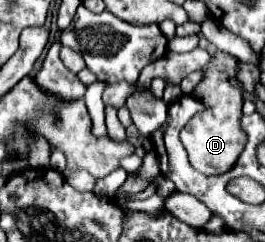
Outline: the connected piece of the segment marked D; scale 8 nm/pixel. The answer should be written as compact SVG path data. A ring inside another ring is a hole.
M217 50L209 64L203 68L203 80L193 88L193 96L201 100L205 106L203 112L197 112L181 130L181 144L189 154L189 164L201 174L223 174L233 168L239 152L243 152L243 144L247 136L243 136L243 128L239 128L239 118L243 116L243 92L231 84L237 78L239 62L227 52Z

